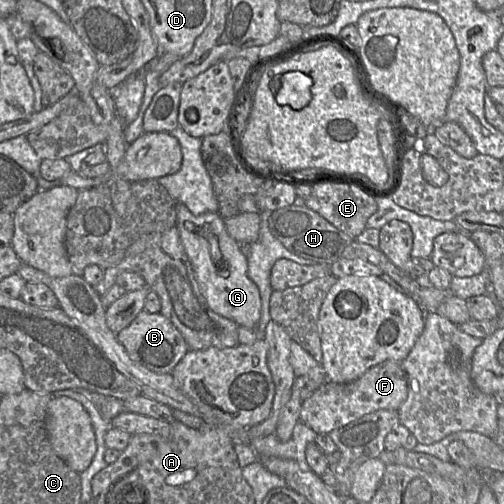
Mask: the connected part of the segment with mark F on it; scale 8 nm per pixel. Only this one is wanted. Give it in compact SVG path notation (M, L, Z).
M386 360L367 370L360 378L349 383L333 383L326 381L311 396L302 401L300 422L304 423L318 435L327 435L335 429L379 410L397 410L408 396L407 374L401 362Z

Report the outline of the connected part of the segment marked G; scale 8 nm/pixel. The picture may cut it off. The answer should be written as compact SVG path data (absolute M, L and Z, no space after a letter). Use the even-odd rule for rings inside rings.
M182 203L175 204L176 227L185 253L191 264L199 289L207 304L216 314L235 322L238 326L256 329L261 317L261 298L257 285L248 277L248 260L241 246L228 234L224 220L218 213L193 215ZM197 229L207 229L217 238L218 248L225 268L217 269L211 257L210 242L198 234Z

